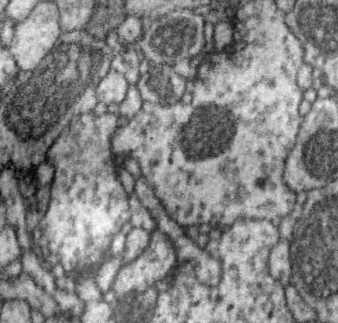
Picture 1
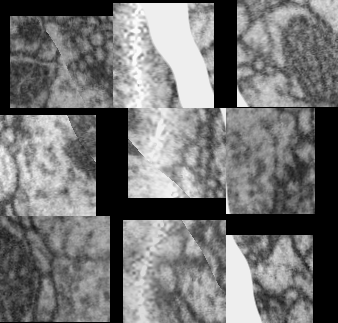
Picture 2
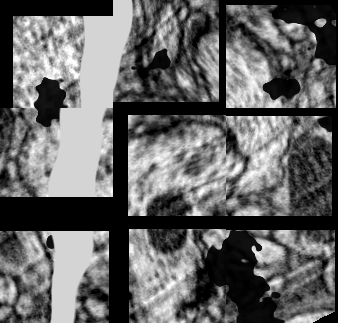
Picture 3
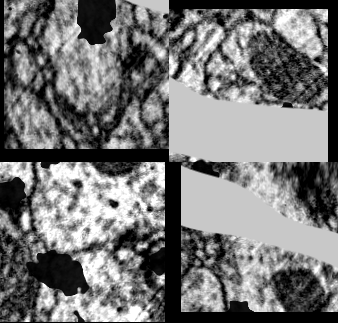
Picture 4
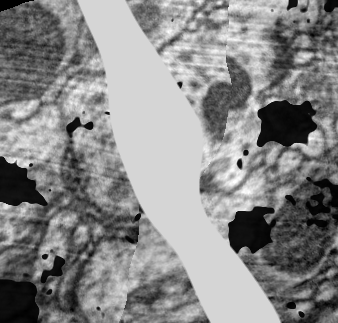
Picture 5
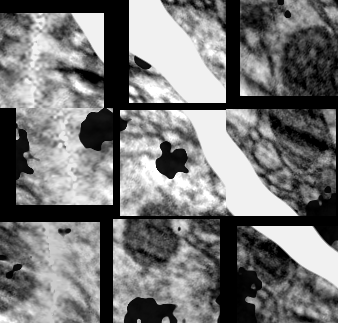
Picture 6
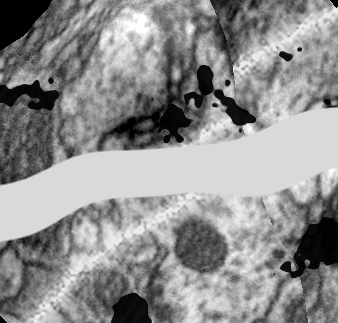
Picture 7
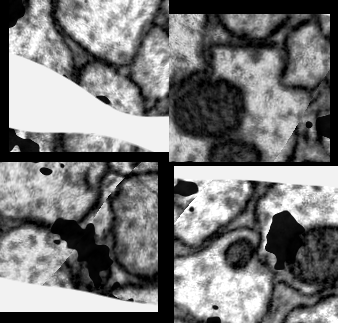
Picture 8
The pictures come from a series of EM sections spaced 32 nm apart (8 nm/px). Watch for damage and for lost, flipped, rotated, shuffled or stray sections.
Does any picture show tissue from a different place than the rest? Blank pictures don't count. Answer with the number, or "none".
8

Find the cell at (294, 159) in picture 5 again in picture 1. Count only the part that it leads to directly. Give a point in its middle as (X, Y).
(111, 89)

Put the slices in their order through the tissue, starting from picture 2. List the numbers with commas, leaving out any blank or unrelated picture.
2, 4, 3, 5, 7, 1, 6

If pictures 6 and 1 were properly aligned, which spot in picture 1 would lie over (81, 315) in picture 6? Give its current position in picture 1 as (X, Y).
(308, 145)

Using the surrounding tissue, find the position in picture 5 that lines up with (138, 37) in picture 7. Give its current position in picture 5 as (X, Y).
(96, 295)

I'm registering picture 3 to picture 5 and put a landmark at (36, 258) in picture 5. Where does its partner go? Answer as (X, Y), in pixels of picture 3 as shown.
(160, 20)

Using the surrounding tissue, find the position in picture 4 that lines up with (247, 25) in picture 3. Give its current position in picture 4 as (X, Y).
(122, 123)

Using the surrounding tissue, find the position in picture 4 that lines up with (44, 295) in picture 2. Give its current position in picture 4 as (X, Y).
(42, 298)

